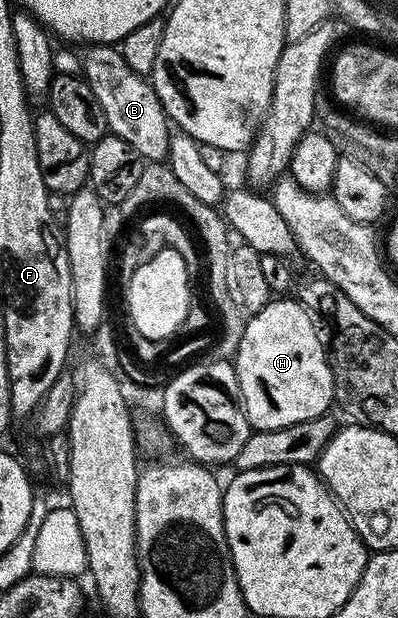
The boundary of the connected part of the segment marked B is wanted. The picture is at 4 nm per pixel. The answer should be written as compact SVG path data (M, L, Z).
M88 44L78 55L82 76L90 84L98 104L102 104L109 131L126 140L126 144L130 144L130 148L134 148L134 152L138 152L149 163L164 162L168 157L170 136L174 130L151 81L145 75L134 72L115 45Z

